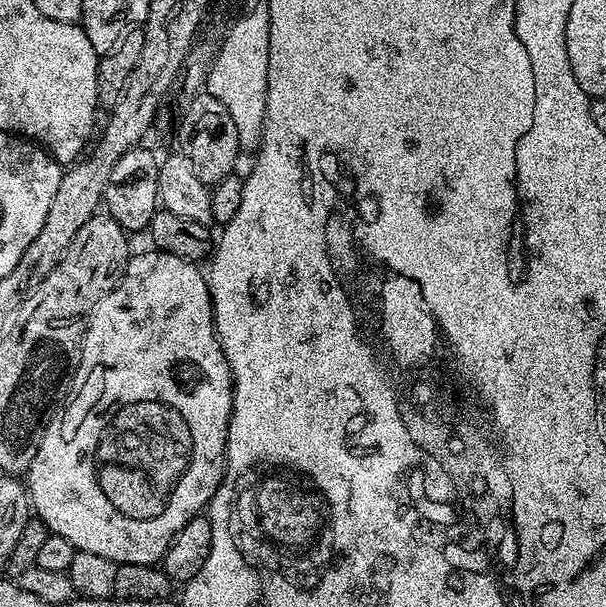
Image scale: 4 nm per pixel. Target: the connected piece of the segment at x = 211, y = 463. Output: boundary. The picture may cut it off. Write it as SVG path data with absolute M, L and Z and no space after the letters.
M149 250L131 258L118 284L104 297L100 297L97 305L90 310L85 320L86 331L82 334L82 355L78 359L76 386L60 414L47 425L45 433L38 440L36 457L24 475L33 510L49 534L64 537L64 541L71 543L75 551L96 553L117 564L157 564L176 533L184 529L184 525L188 525L188 521L192 521L209 504L222 480L226 430L230 424L234 400L234 381L230 377L230 366L226 364L222 346L218 343L218 335L214 331L214 307L210 301L210 286L206 283L205 274L201 270L198 272L199 268L195 264L180 257L172 257L172 253Z

